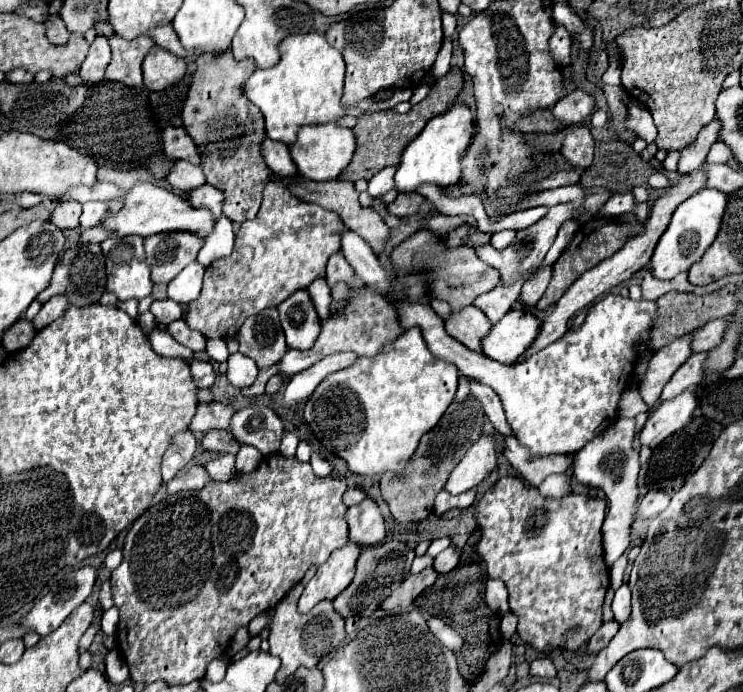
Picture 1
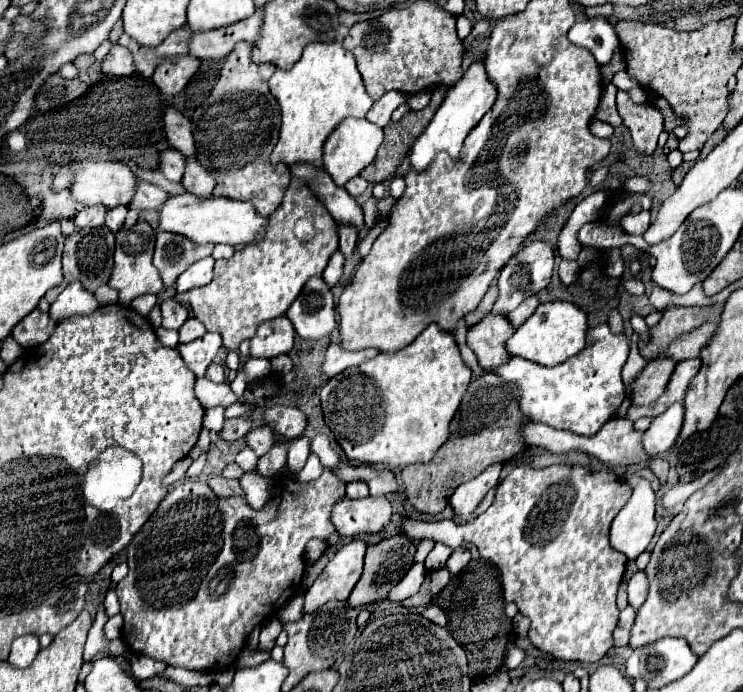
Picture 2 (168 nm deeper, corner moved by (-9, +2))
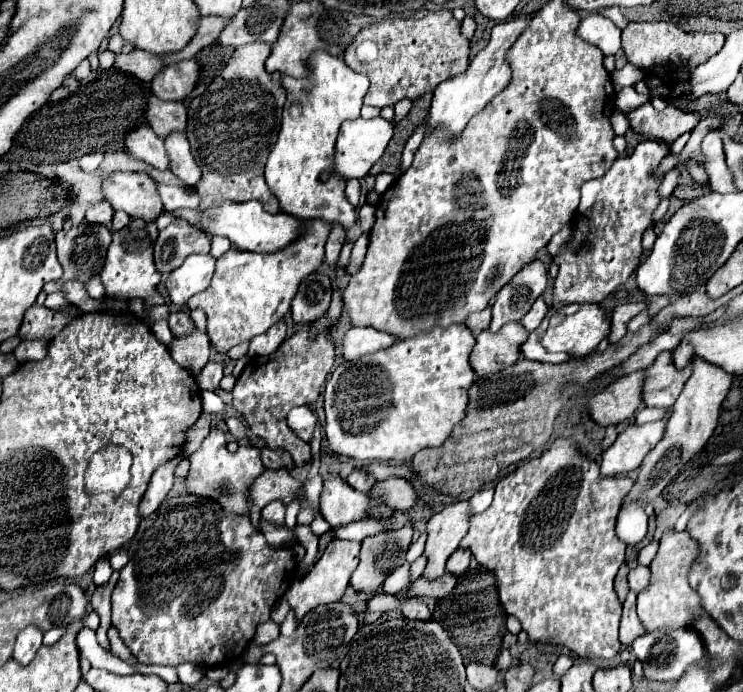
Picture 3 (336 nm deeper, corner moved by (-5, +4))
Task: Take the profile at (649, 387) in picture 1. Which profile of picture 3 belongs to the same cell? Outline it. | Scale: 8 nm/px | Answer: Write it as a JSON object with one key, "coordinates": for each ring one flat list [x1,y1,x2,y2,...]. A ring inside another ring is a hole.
{"coordinates":[[634,371,622,375,614,383,610,383,602,393,590,397,590,415,600,425,622,423,630,419,636,409,642,405,642,387,644,387,646,371]]}

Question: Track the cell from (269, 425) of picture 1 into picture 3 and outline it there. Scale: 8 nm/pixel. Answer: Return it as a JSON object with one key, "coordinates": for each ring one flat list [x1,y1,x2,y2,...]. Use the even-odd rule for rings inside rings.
{"coordinates":[[302,405,302,407,294,407,288,413,288,427,304,441,312,439,312,431,314,431,314,423,316,417,310,413,310,407]]}

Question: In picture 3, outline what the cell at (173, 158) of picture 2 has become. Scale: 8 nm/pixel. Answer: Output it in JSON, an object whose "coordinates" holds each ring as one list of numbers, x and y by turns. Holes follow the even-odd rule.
{"coordinates":[[138,127,138,131,130,133,130,139,126,139,128,153,132,153,136,159,164,171,170,167,170,157,166,153,164,141,154,135,150,127]]}

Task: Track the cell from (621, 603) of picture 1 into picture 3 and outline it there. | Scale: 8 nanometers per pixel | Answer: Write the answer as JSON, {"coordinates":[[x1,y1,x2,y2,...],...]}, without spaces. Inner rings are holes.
{"coordinates":[[634,567,630,573,628,573,628,585,630,585,630,591,634,593,640,593,642,589,646,589,650,583,650,569,648,567]]}

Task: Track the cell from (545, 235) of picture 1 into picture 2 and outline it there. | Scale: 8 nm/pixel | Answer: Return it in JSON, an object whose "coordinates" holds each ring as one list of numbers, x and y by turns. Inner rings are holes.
{"coordinates":[[532,241,532,243,524,245,520,249,520,253,516,257,512,257,508,261,508,265,500,271,500,279,498,279,500,295,494,303,492,313,494,315,508,315,510,309,516,309,526,297,532,297,532,295,540,293,542,289,546,289,552,279,552,269,554,269,554,251,548,243]]}

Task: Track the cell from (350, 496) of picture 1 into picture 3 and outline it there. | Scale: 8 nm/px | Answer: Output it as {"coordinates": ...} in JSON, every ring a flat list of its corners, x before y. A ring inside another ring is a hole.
{"coordinates":[[354,471,354,473,348,475,346,483,350,487,354,487,356,491,360,491,360,493,368,493,372,489,372,485,374,485,374,477,368,475,368,473,364,473,364,471]]}

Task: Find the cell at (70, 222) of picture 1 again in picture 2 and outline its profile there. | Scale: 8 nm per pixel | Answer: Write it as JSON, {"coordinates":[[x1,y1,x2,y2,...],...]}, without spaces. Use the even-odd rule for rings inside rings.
{"coordinates":[[92,205,92,207,86,207,84,211,80,211,74,219,76,227,102,227,104,225,104,217,106,217,106,211,108,207,104,205]]}

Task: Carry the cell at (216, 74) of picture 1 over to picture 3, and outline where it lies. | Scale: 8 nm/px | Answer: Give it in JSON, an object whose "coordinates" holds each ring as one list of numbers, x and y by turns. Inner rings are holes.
{"coordinates":[[256,41,238,47,232,59,228,61,220,81,214,83,208,91,208,97,204,97,204,105,200,109,190,109,186,137,192,155,198,167,202,169,202,179,198,181,196,191,200,195,200,205,204,207,210,207,210,203,218,203,222,199,230,201,256,199,264,205,268,213,280,211,276,195,268,189,264,181,264,165,278,139,286,93,282,91,280,85,280,73,264,71,264,61,268,55,270,55,268,43],[274,97,276,97,276,111,274,111]]}

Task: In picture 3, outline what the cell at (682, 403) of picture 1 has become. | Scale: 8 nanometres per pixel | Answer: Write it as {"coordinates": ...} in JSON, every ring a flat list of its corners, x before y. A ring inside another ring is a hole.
{"coordinates":[[668,415,660,421,646,425,630,425,626,427,614,445,610,445,602,455,600,471,602,475,626,475,642,465,642,459,660,443,664,437,668,423]]}

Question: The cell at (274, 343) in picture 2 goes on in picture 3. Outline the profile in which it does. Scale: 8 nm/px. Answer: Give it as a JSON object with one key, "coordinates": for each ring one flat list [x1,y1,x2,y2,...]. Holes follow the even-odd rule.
{"coordinates":[[278,321,276,325,272,325,266,333,254,337,250,341,250,349,248,349,248,355,250,357,256,357,256,355,270,355,274,353,282,341,286,339,286,323,284,321]]}

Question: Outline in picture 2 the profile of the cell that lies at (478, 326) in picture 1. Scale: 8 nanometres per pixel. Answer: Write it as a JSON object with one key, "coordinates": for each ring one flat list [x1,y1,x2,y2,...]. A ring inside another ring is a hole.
{"coordinates":[[488,315,478,325,468,329,468,347,474,351,478,365,484,371,494,371,504,361,510,361,506,341,514,335,514,325,502,315]]}

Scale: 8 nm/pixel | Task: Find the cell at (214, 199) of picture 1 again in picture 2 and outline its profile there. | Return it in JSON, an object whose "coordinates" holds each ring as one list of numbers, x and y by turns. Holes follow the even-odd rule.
{"coordinates":[[186,157,186,173,182,177,182,187,196,197,212,197,214,177,196,161,196,157]]}

